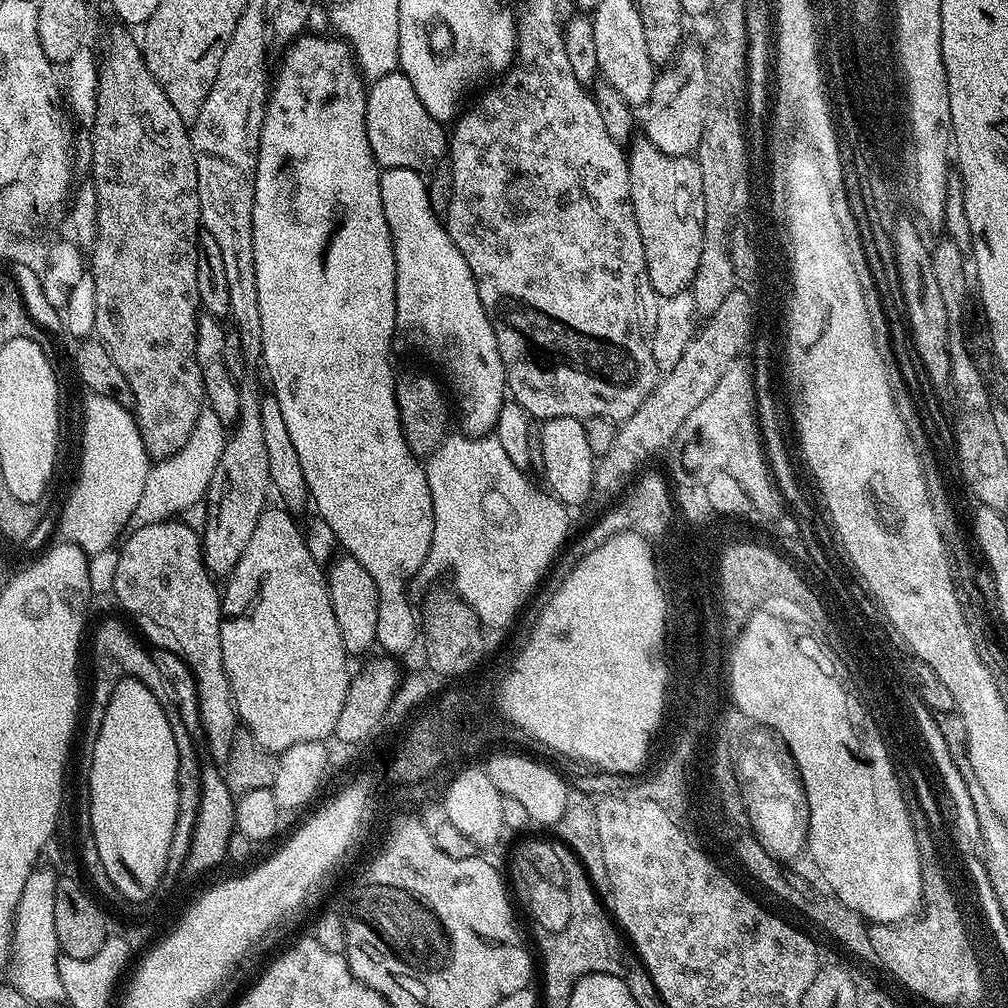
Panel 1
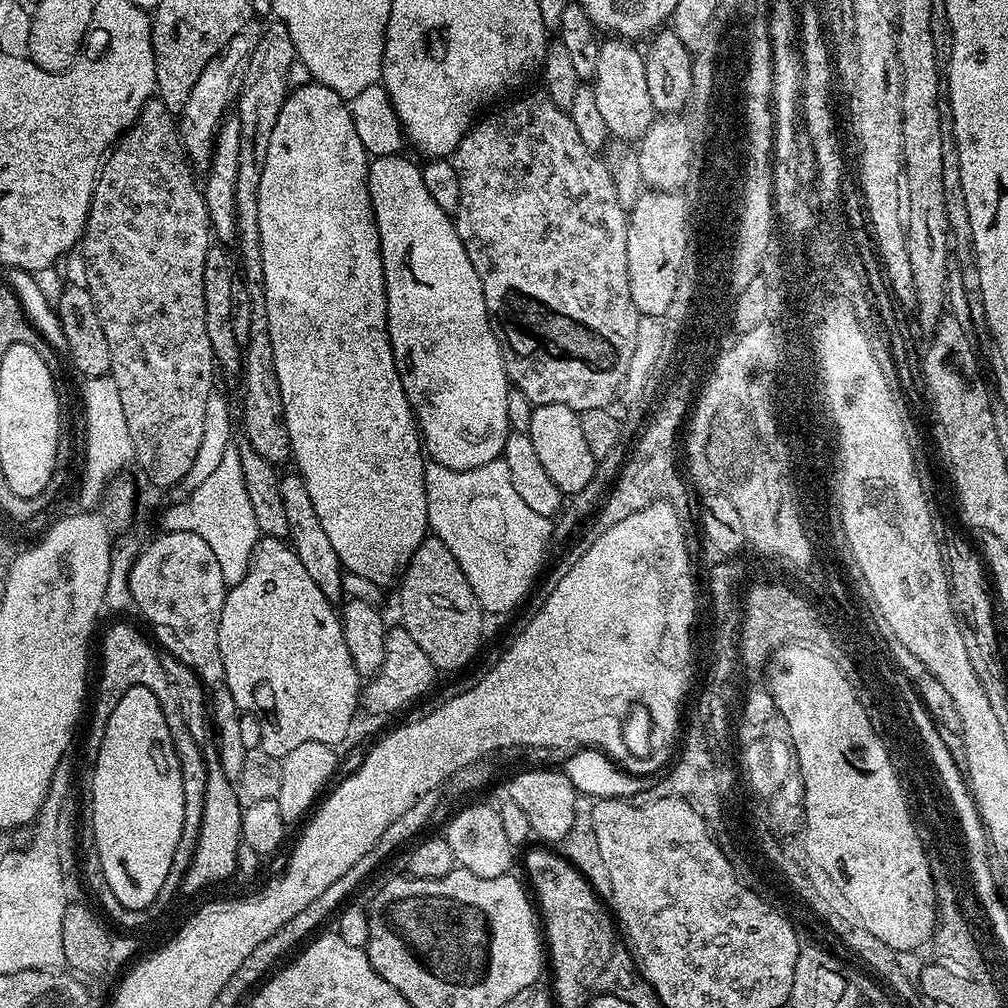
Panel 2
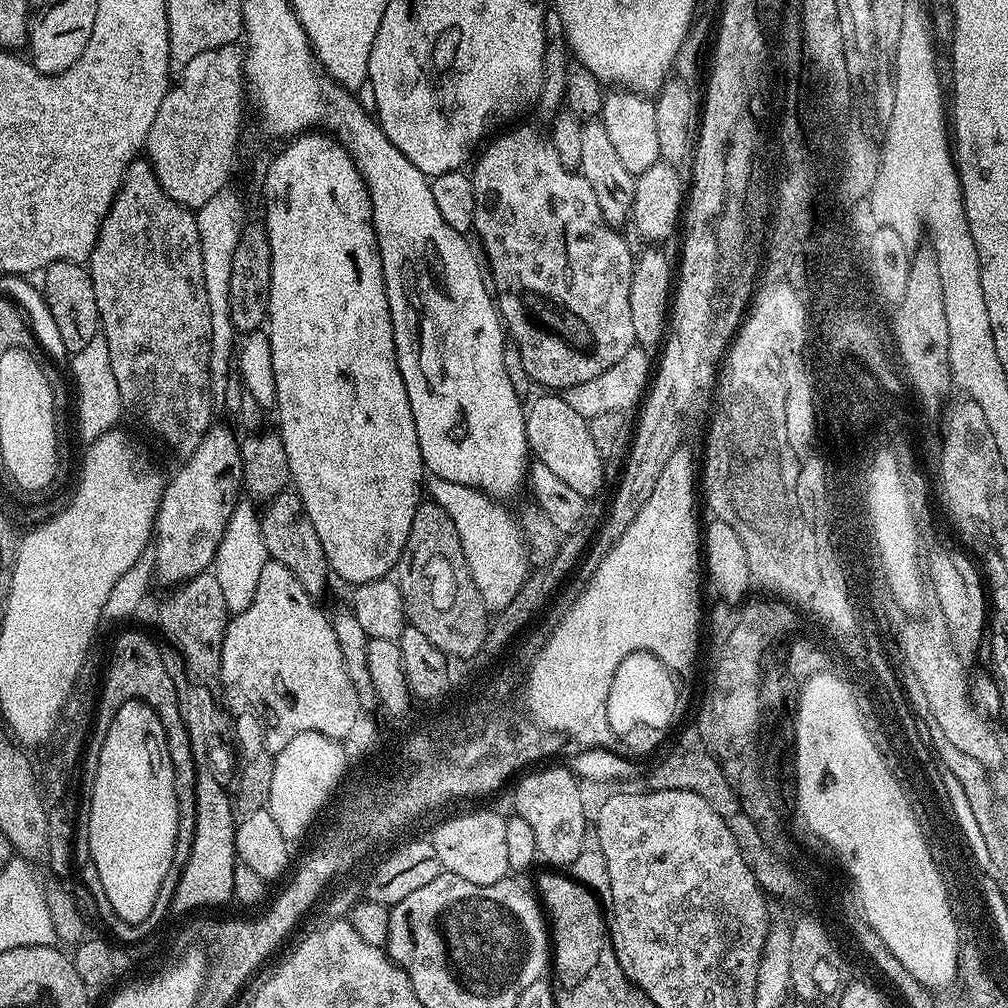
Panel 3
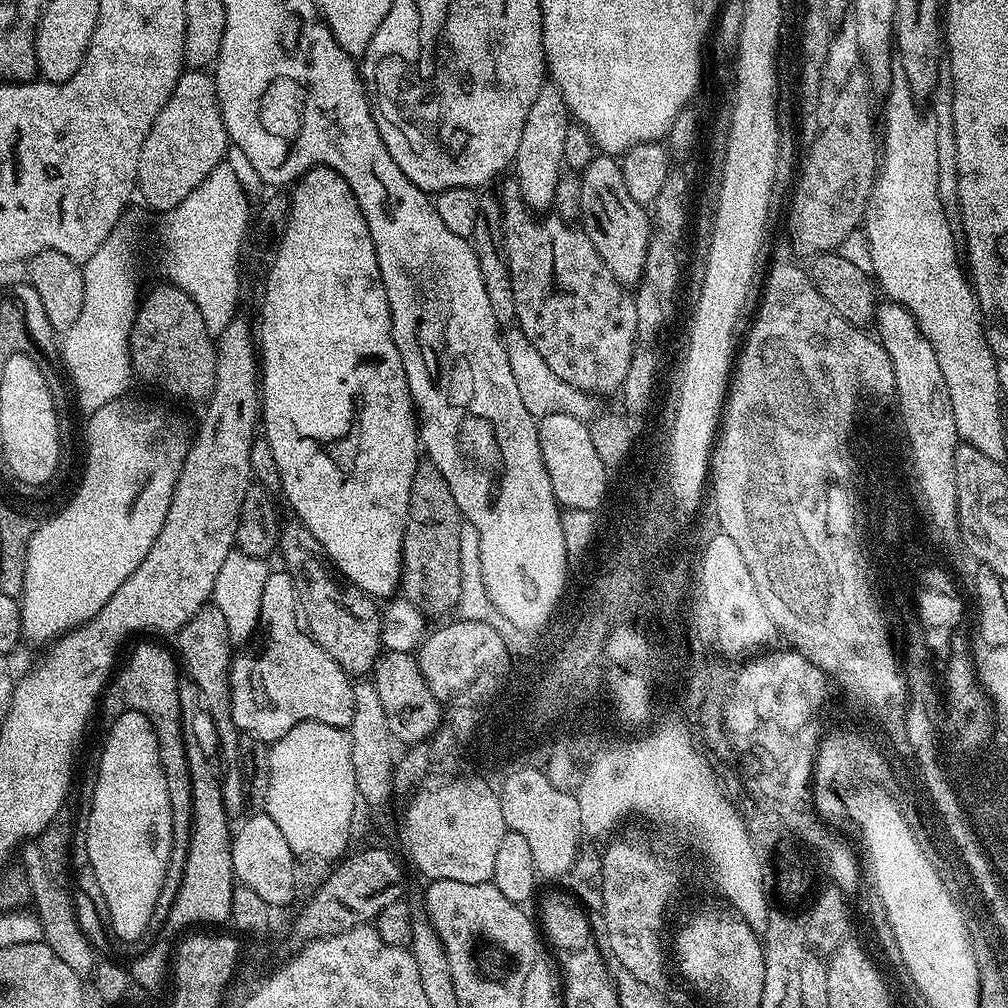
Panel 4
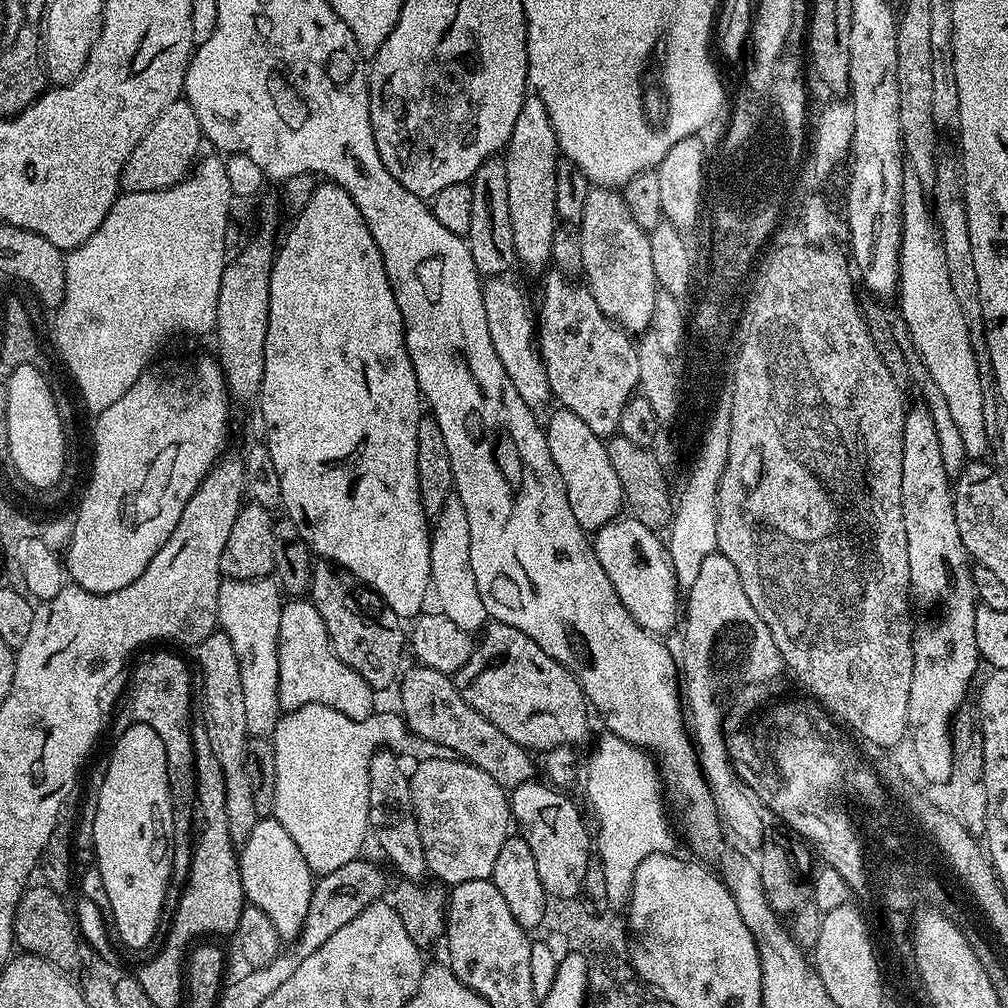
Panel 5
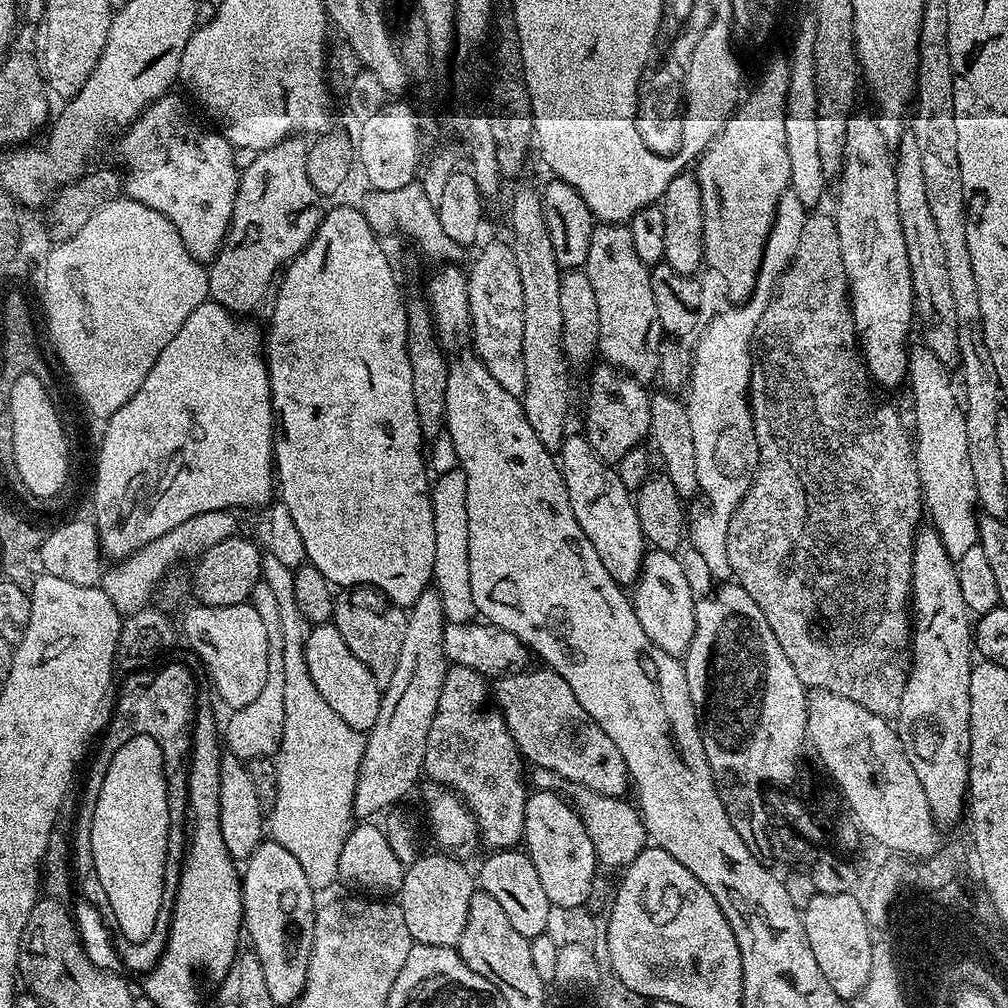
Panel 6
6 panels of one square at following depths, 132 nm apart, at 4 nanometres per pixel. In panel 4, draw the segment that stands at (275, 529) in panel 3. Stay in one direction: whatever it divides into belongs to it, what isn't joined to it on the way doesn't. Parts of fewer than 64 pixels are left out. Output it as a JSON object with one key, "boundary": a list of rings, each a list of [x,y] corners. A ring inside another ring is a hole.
{"boundary":[[[298,519],[283,521],[278,556],[284,559],[283,567],[292,576],[296,602],[308,635],[322,646],[322,650],[326,650],[326,654],[330,654],[330,658],[334,658],[334,662],[338,662],[349,677],[367,677],[382,655],[381,609],[377,601],[338,575],[318,538],[314,538],[314,534],[310,534],[307,526]]]}

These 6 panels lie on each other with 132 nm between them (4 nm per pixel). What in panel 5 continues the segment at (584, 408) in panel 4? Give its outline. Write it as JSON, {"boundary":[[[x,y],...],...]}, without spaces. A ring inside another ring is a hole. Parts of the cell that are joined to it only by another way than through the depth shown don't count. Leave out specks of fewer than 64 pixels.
{"boundary":[[[501,275],[483,281],[486,324],[490,326],[490,340],[494,342],[494,350],[498,350],[498,358],[502,366],[506,366],[506,374],[510,374],[510,382],[514,382],[514,390],[518,390],[526,406],[540,410],[552,396],[550,382],[538,351],[533,313],[532,316],[528,313],[528,304],[519,286],[510,279]]]}

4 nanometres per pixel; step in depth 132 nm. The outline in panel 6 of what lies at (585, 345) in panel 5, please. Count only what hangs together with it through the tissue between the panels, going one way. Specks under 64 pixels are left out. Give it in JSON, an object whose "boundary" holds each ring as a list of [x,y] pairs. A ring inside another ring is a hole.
{"boundary":[[[599,366],[592,372],[592,377],[588,380],[588,409],[584,412],[583,435],[588,437],[590,446],[598,458],[602,458],[606,463],[613,466],[619,464],[626,454],[630,454],[634,449],[641,447],[645,443],[645,438],[651,433],[651,406],[649,404],[650,392],[644,388],[641,381],[631,379],[619,372],[617,368],[611,366]]]}

